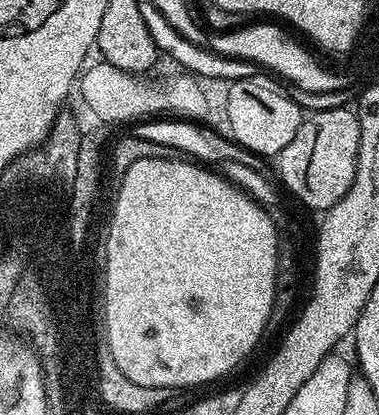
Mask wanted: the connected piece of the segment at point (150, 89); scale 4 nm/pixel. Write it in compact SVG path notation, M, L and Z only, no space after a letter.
M102 60L96 62L96 66L88 65L82 71L77 82L77 92L87 96L84 107L91 118L102 114L101 121L108 124L135 124L139 122L135 114L143 120L148 116L162 115L162 110L172 110L170 113L180 119L203 120L211 110L211 102L207 99L206 92L199 87L200 79L190 73L179 72L176 78L171 78L168 82L146 82L146 77L130 74Z

